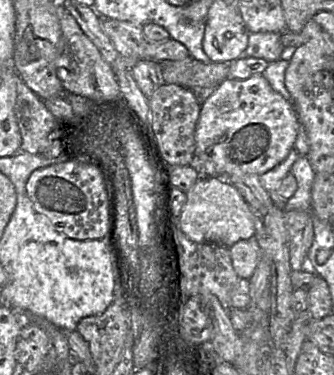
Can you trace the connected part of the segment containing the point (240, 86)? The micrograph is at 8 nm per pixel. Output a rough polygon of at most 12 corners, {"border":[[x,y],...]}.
{"border":[[261,75],[223,80],[201,105],[200,177],[261,176],[300,126]]}

